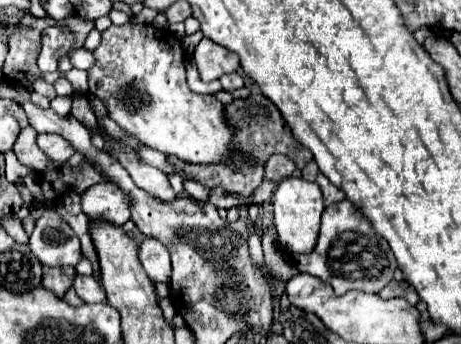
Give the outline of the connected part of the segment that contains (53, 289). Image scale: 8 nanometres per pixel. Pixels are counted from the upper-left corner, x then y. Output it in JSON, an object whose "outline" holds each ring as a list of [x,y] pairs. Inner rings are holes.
{"outline":[[[56,267],[56,269],[44,269],[42,277],[42,287],[58,297],[62,297],[70,287],[72,287],[72,277],[74,277],[74,267]]]}

